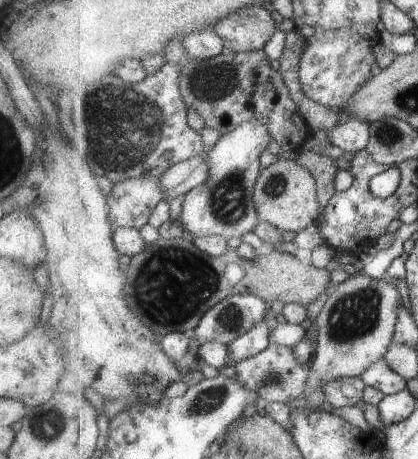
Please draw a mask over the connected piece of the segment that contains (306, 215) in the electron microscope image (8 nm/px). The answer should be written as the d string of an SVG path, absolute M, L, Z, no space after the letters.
M282 158L268 168L263 168L256 185L255 199L262 220L271 222L283 231L301 233L317 224L321 216L319 182L315 174L298 161Z

